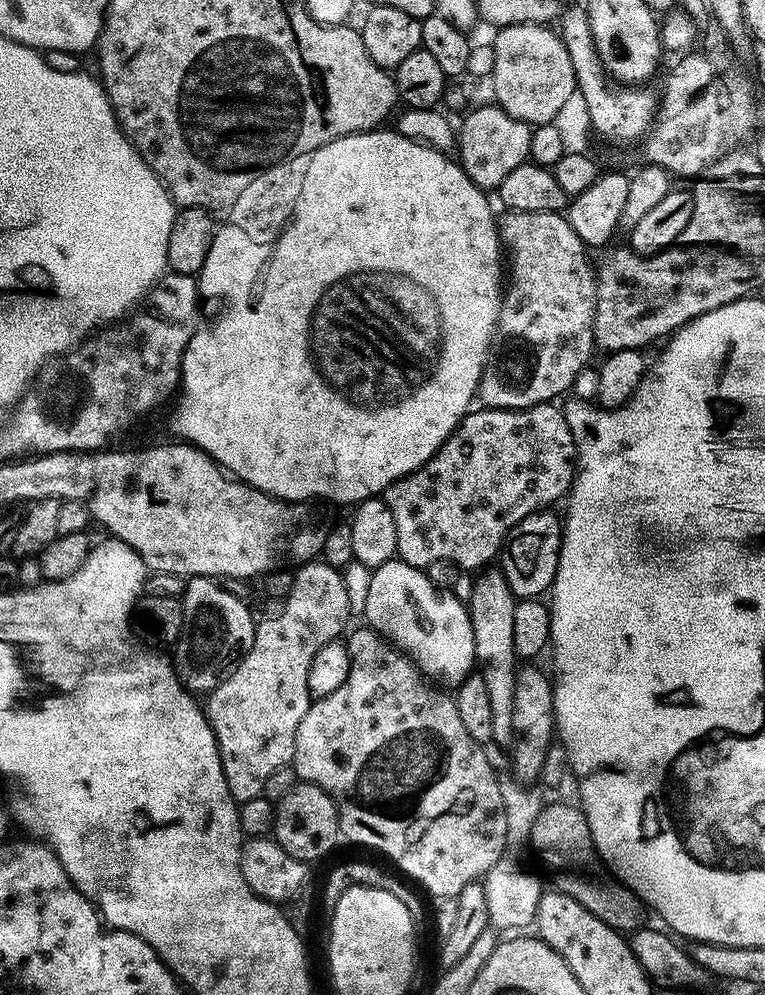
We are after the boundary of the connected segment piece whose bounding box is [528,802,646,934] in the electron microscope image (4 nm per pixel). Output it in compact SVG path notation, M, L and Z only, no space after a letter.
M553 802L542 810L534 821L528 843L552 875L555 891L564 892L574 902L586 906L594 918L606 922L614 931L631 934L645 923L646 905L632 889L612 875L607 864L600 859L590 834L590 826L584 817L584 809L572 804Z

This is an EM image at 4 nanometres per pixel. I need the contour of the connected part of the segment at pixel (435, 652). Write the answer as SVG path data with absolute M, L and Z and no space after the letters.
M395 558L373 571L362 616L363 619L368 619L365 620L367 627L399 648L425 677L441 685L457 686L463 683L476 668L474 630L465 601L459 600L453 592L445 592L437 588L434 582L430 582L427 571L410 566L405 560Z

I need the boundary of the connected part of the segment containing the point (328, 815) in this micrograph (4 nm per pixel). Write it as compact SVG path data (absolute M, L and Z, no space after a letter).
M297 782L281 800L275 801L274 839L294 858L305 862L320 860L341 839L336 804L317 784Z

